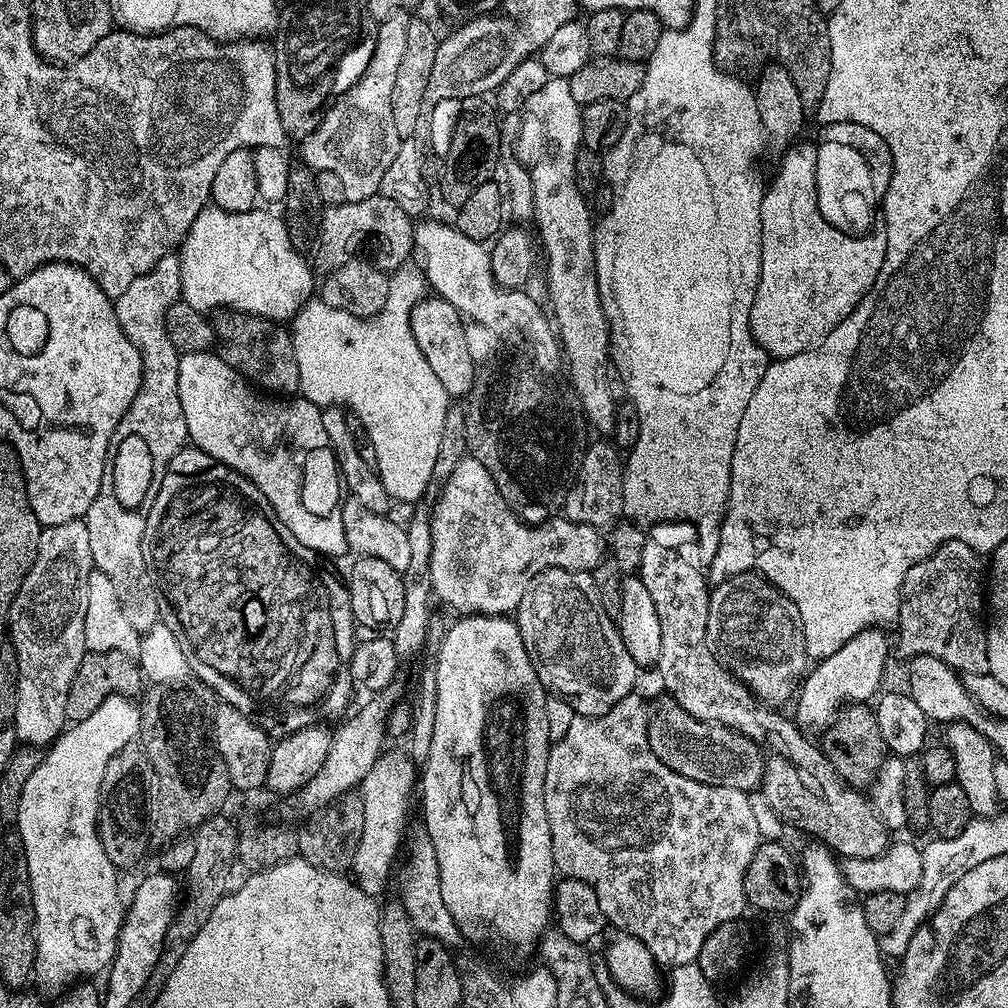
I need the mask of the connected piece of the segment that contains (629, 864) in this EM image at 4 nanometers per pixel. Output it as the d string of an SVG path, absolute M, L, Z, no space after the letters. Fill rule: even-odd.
M639 694L622 698L606 714L601 716L576 716L570 722L570 730L562 734L562 738L549 747L546 762L546 778L544 779L544 801L546 802L546 818L550 822L550 842L552 843L552 857L556 863L557 873L564 878L578 878L586 882L598 894L598 903L602 905L602 914L608 919L613 929L628 932L650 954L654 954L656 963L671 970L683 964L694 964L700 959L702 942L718 926L731 920L743 917L746 901L744 899L744 879L746 866L750 866L750 858L754 858L754 850L762 843L757 819L754 818L753 807L750 806L749 793L731 788L730 786L714 786L703 784L694 778L686 778L666 766L654 754L648 741L650 715L648 704Z

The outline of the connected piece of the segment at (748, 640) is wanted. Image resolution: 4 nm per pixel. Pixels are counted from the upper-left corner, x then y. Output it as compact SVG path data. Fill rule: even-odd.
M743 572L715 585L709 594L708 635L711 643L721 653L728 655L727 667L747 688L751 688L758 700L769 706L784 706L797 695L798 689L810 668L806 650L806 638L802 630L802 618L798 606L764 579L759 572Z

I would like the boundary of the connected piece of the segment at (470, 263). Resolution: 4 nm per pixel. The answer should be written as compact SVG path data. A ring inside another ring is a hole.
M424 218L419 221L415 225L414 228L414 248L415 251L418 253L420 252L420 256L422 259L424 259L424 264L422 263L422 271L424 274L424 277L426 279L427 285L431 288L431 291L435 293L435 295L441 296L443 300L446 302L450 302L450 306L454 306L457 308L457 310L462 313L471 323L474 324L480 324L483 325L485 329L489 333L498 333L498 332L510 332L518 330L520 334L525 335L525 339L527 339L530 343L530 346L533 347L533 353L534 356L531 360L531 363L533 364L533 367L536 366L538 369L536 369L539 373L542 374L548 374L544 372L556 372L559 370L561 371L562 365L565 363L564 359L564 353L562 351L562 345L560 342L559 335L556 330L555 323L553 323L552 320L550 320L547 323L544 323L544 312L537 312L537 308L535 304L532 304L531 302L531 295L524 290L517 290L515 288L503 288L502 286L498 286L498 282L494 282L494 274L490 270L490 258L492 257L491 251L481 241L479 240L471 240L470 238L466 238L466 234L462 234L458 229L455 228L451 223L443 224L440 220L428 220L429 218Z

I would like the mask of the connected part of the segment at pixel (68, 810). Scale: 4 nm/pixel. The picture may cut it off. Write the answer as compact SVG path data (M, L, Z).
M108 696L94 714L85 720L77 720L71 726L65 727L64 731L52 741L50 747L43 753L38 770L30 774L26 786L22 786L22 798L18 802L18 818L14 822L14 827L20 832L20 837L26 850L26 862L28 863L28 873L30 874L30 886L32 887L32 897L34 898L34 914L36 915L36 971L34 973L35 983L40 983L39 987L45 993L53 992L59 994L65 988L77 983L81 978L92 978L95 972L103 973L108 965L112 963L116 953L116 943L120 937L120 928L124 924L124 914L126 911L125 901L120 901L120 884L116 881L118 869L112 865L110 858L106 858L106 850L102 850L100 833L98 831L98 821L100 819L100 787L102 778L106 774L106 766L114 754L125 751L129 747L128 743L134 741L140 734L140 709L129 697Z

